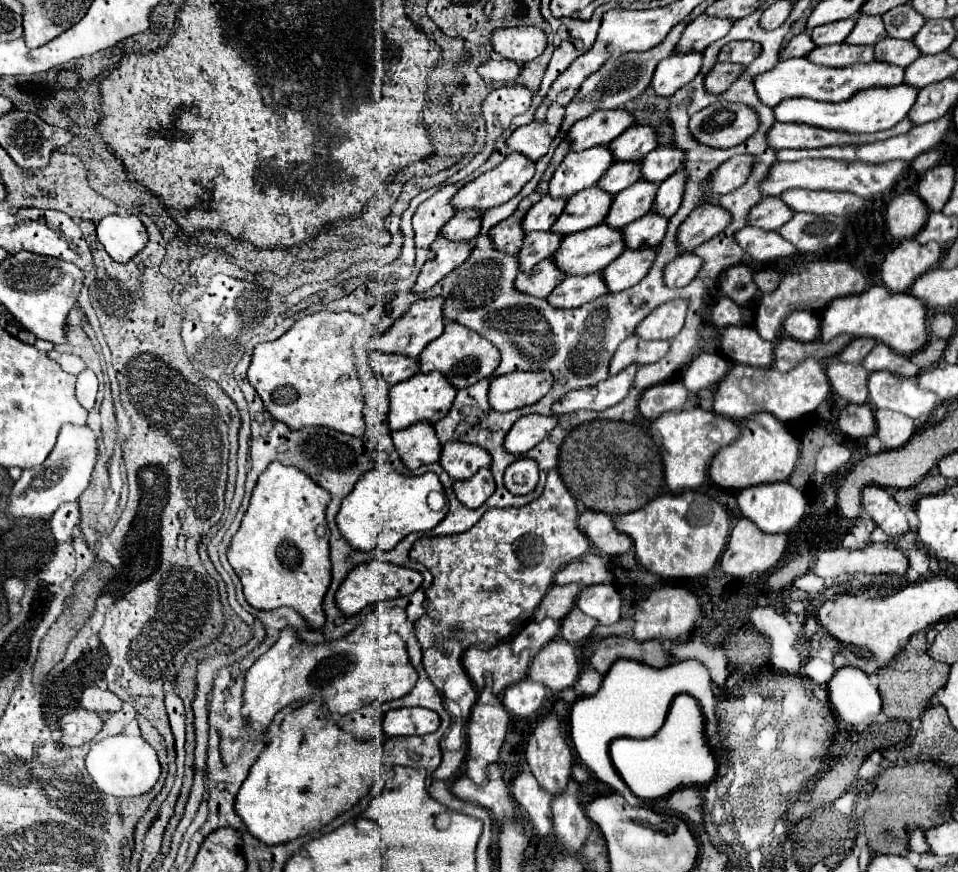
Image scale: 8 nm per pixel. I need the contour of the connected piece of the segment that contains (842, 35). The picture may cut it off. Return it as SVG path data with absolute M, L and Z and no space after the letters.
M848 18L848 20L836 20L830 24L822 24L810 30L812 40L816 42L816 46L826 46L826 44L840 44L846 40L846 36L852 32L856 20Z

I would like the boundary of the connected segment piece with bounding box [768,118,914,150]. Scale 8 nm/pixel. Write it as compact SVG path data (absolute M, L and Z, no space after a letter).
M904 118L896 128L888 128L884 132L872 132L872 134L850 134L850 132L838 132L838 130L826 130L816 128L808 124L784 124L776 122L772 130L768 132L768 144L772 148L822 148L822 146L846 146L846 144L870 144L876 140L886 140L898 134L906 134L912 128L912 120Z

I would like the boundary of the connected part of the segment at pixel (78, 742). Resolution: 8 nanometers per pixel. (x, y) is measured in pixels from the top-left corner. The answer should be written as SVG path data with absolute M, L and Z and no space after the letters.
M76 708L70 714L62 716L60 730L62 730L62 744L68 746L82 746L90 742L102 730L102 718L96 712Z

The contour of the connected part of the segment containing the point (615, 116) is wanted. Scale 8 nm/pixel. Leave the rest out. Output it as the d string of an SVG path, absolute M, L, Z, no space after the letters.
M598 110L578 120L568 132L568 138L572 140L572 150L586 150L592 146L610 144L632 124L634 114L628 110Z

